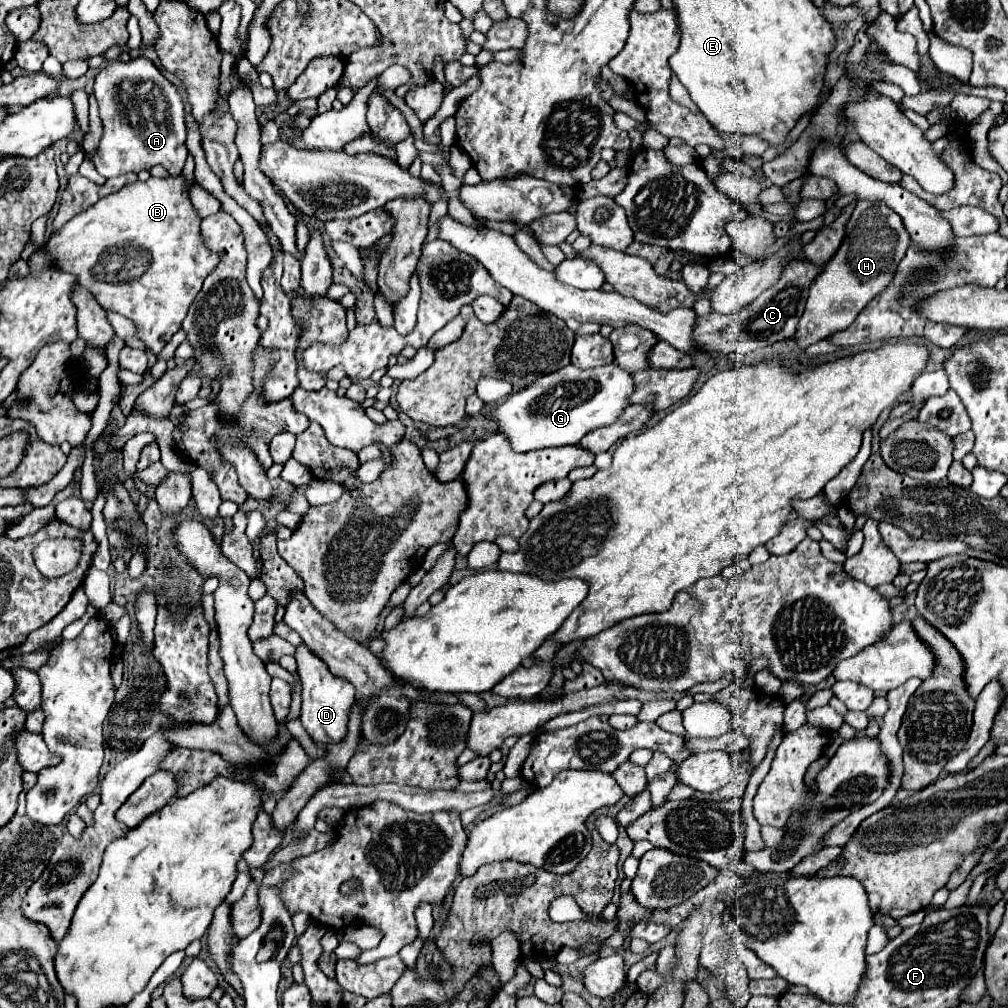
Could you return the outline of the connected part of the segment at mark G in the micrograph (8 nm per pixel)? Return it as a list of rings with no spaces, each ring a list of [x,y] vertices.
[[[617,363],[595,369],[579,369],[575,365],[567,365],[535,379],[521,391],[513,391],[487,415],[497,423],[495,433],[505,435],[513,451],[527,453],[547,447],[577,445],[589,431],[615,423],[615,419],[629,405],[627,399],[631,393],[631,373],[623,371]]]

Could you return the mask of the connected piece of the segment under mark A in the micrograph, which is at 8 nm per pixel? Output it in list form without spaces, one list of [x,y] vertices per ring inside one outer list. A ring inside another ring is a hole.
[[[137,57],[129,63],[111,61],[103,67],[95,79],[95,99],[99,103],[99,115],[103,123],[103,135],[99,147],[91,161],[103,177],[117,177],[123,173],[139,173],[143,169],[151,171],[155,165],[163,165],[169,175],[181,175],[187,147],[185,147],[185,105],[177,87],[167,81],[161,71],[147,59]],[[153,81],[159,89],[149,89],[149,101],[121,101],[119,91],[123,83],[143,83]]]

